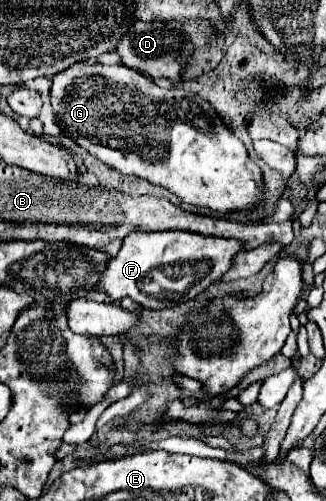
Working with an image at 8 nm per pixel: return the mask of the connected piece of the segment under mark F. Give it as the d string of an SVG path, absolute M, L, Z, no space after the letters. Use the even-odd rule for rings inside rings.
M164 230L154 234L142 234L134 232L124 242L120 252L110 258L108 268L96 288L104 288L104 292L114 300L122 300L124 296L130 296L136 304L142 308L174 308L184 304L186 300L194 300L198 294L208 290L214 282L218 282L234 264L234 256L244 250L242 242L236 238L214 238L214 236L202 236L188 230Z

